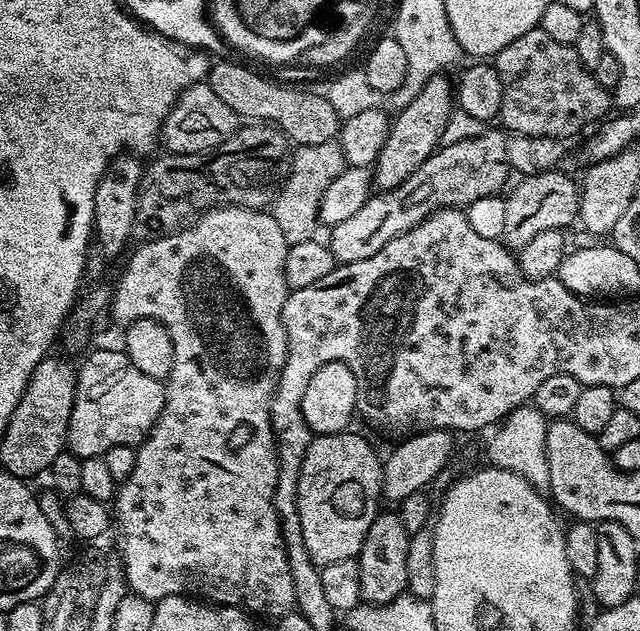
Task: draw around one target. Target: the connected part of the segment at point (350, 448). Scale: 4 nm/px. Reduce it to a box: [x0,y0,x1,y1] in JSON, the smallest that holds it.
[298,432,382,566]

